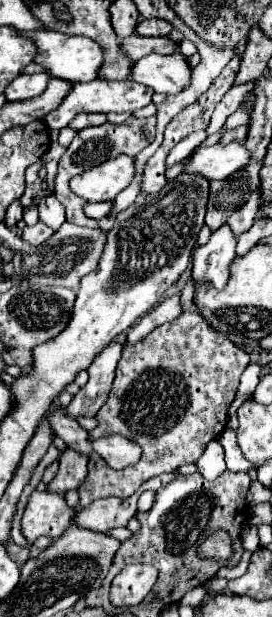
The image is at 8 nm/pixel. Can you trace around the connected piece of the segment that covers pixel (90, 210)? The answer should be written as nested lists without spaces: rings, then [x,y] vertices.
[[[98,202],[98,204],[88,204],[86,206],[86,214],[92,214],[96,220],[100,220],[100,224],[102,224],[102,228],[104,228],[104,224],[106,224],[106,220],[110,218],[110,214],[112,214],[112,202]]]

